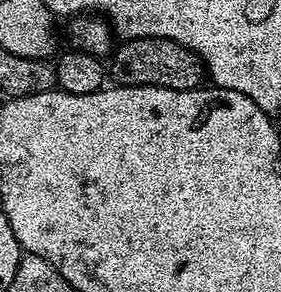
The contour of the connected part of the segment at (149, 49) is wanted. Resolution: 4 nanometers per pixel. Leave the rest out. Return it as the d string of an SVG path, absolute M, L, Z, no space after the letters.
M137 38L123 40L110 53L109 76L116 85L129 86L157 86L169 90L193 90L200 87L205 80L203 60L191 48L181 46L165 38Z

